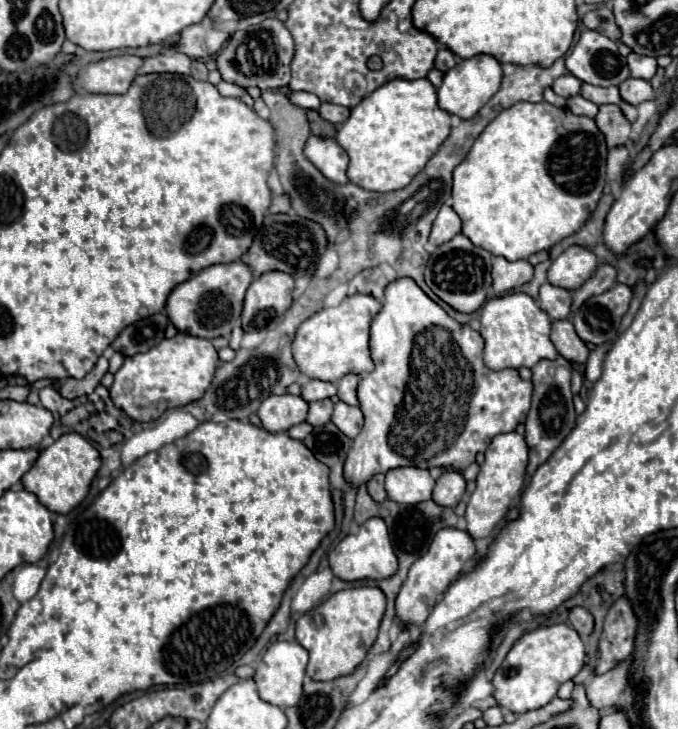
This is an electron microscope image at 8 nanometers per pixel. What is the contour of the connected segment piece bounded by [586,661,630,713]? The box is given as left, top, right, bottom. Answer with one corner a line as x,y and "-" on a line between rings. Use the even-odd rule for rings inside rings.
624,661
608,673
594,675
592,681
586,685
586,695
590,703
600,709
600,713
610,711
620,701
620,693
628,683
628,663
630,661

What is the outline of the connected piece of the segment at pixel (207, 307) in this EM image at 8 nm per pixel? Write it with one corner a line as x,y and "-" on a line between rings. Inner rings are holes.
232,261
228,265
210,265
200,273
194,273
188,281
180,283
166,301
166,313
178,331
190,333
202,339
228,337
230,331
240,325
240,311
244,303
244,293
252,283
252,271
242,261

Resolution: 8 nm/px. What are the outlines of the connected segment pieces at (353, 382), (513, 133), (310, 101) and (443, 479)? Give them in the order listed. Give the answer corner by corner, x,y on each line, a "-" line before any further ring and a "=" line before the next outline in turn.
346,375
338,381
338,397
340,401
348,405
358,405
356,397
356,387
358,387
358,375
=
520,101
520,103
504,109
494,121
488,123
488,127
474,141
466,159
454,169
454,185
452,185
452,201
454,203
452,203
452,207
458,213
458,217
462,219
462,233
476,247
482,247
482,249
490,251
492,255
502,255
508,261
518,261
518,259
528,259
534,253
546,251
546,249
554,247
556,243
560,243
564,237
570,237
570,235
578,233
584,227
584,223
590,219
590,215
594,213
594,209
598,205
598,199
602,197
604,183
606,183
606,141
604,141
602,131
596,127
594,119
578,117
570,109
566,109
566,107
560,109
560,107
554,107
546,101
542,101
542,103
=
294,91
290,93
290,101
294,101
298,107
302,109
318,109
322,105
322,101
312,95
312,93
304,93
304,91
=
444,471
434,487
432,499
442,507
456,507
466,491
466,481
460,471

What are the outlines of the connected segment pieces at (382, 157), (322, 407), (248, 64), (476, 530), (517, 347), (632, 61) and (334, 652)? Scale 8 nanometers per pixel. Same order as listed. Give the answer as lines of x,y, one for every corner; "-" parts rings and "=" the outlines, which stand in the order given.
392,79
352,109
350,119
338,127
336,141
350,157
348,165
350,181
368,191
388,193
406,187
416,177
416,173
424,169
428,159
438,151
438,147
448,137
448,133
450,133
450,113
438,107
436,87
428,79
416,79
416,81
=
322,399
322,401
314,401
310,403
310,411
308,411
308,423
314,427
326,425
330,421
332,415
332,401
330,399
=
266,19
258,25
252,25
248,29
236,31
228,43
222,47
222,51
216,55
216,69
220,71
222,79
228,83
234,83
238,87
260,87
266,89
278,89
288,85
290,81
290,61
294,55
294,39
290,31
284,27
278,19
=
512,431
512,433
500,433
492,439
492,443
486,449
486,461
482,463
480,473
476,477
476,491
468,499
466,531
472,535
472,539
490,537
494,533
500,519
508,513
508,509
512,507
512,503
516,501
516,497
524,487
526,465
528,465
528,445
524,435
=
510,293
510,295
494,297
494,299
486,301
482,307
482,315
480,315
480,335
484,337
484,343
486,343
484,363
492,371
520,369
520,367
532,369
540,359
556,359
558,357
558,351
556,351
554,343
550,341
550,317
526,293
=
630,53
628,55
628,67
630,67
632,77
652,79
656,69
658,69
658,63
656,63
654,57
644,57
644,55
638,55
638,53
=
352,587
330,595
326,601
300,615
296,621
296,641
310,653
306,673
314,681
332,681
352,673
376,641
386,609
386,597
378,587

